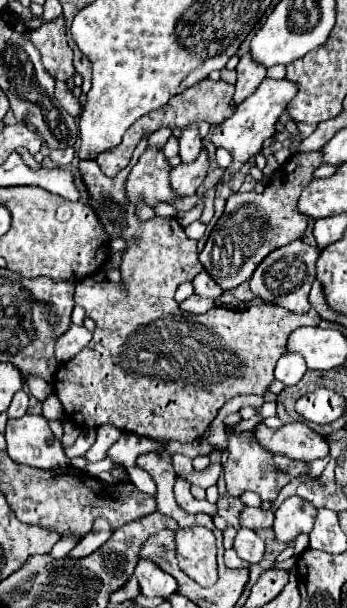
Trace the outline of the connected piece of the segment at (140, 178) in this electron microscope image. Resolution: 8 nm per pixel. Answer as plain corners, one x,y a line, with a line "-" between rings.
147,148
147,152
139,158
137,166
133,166
127,178
127,194
133,204
143,198
149,206
157,202
169,202
177,210
193,210
197,206
197,196
175,198
173,190
169,190
169,172
171,166
161,150

